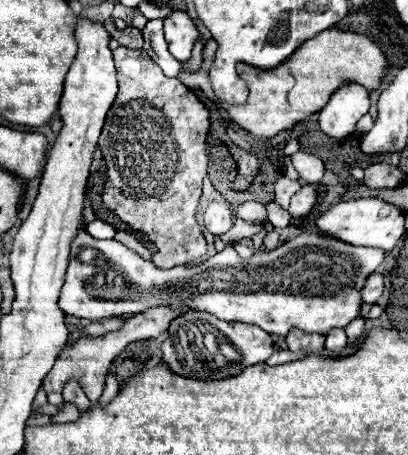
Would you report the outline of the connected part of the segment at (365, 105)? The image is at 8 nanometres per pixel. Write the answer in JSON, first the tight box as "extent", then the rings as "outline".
{"extent":[318,83,370,139],"outline":[[[344,83],[336,89],[318,115],[320,129],[334,139],[346,139],[354,133],[358,119],[370,109],[370,91],[360,83]]]}

